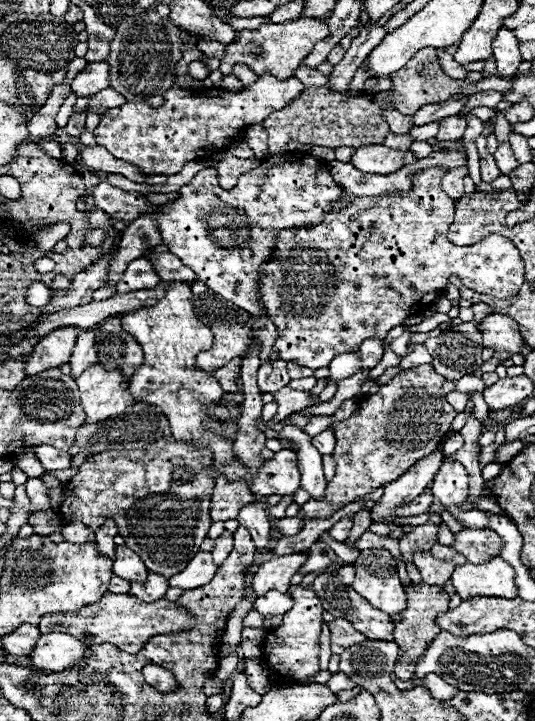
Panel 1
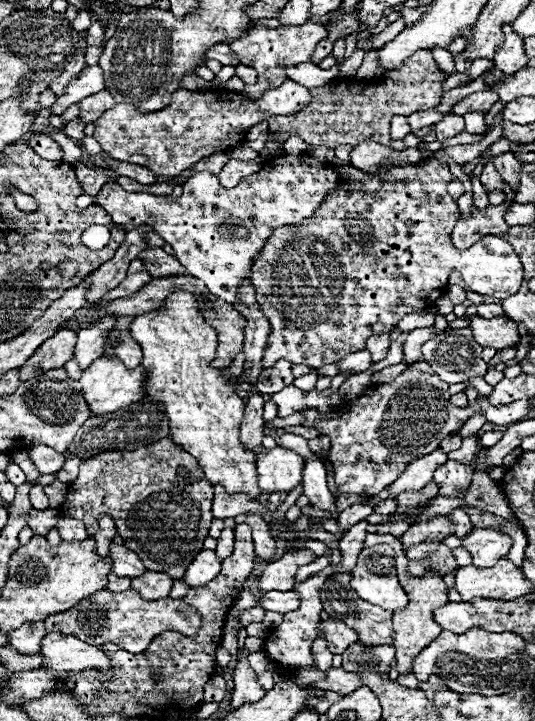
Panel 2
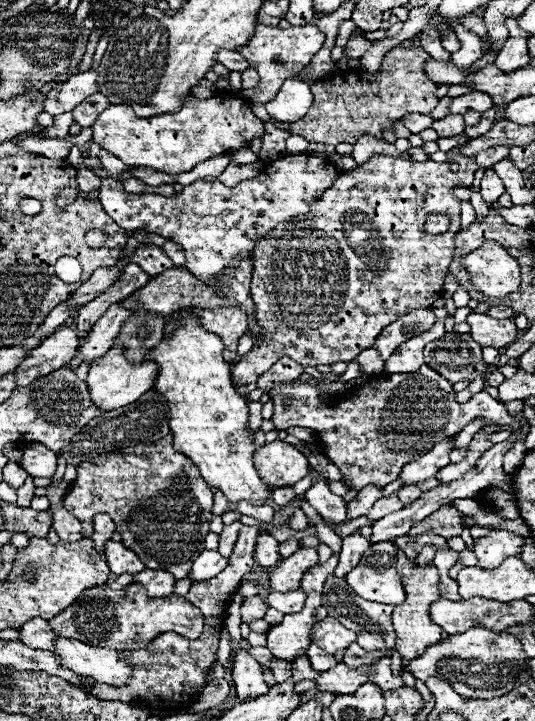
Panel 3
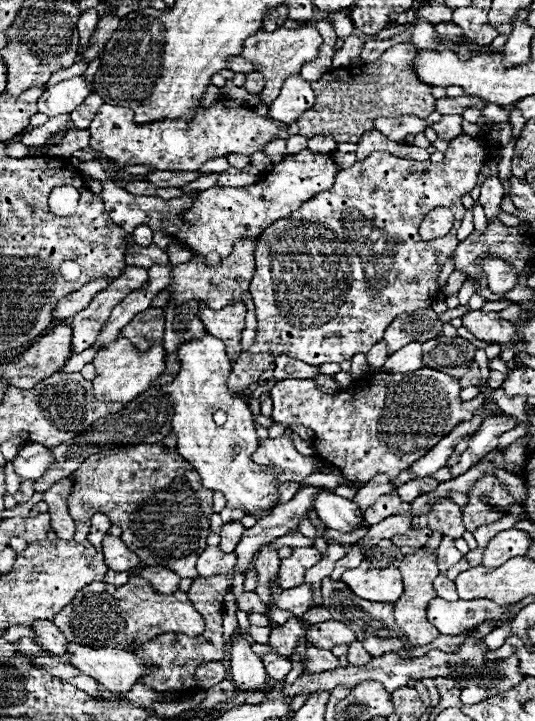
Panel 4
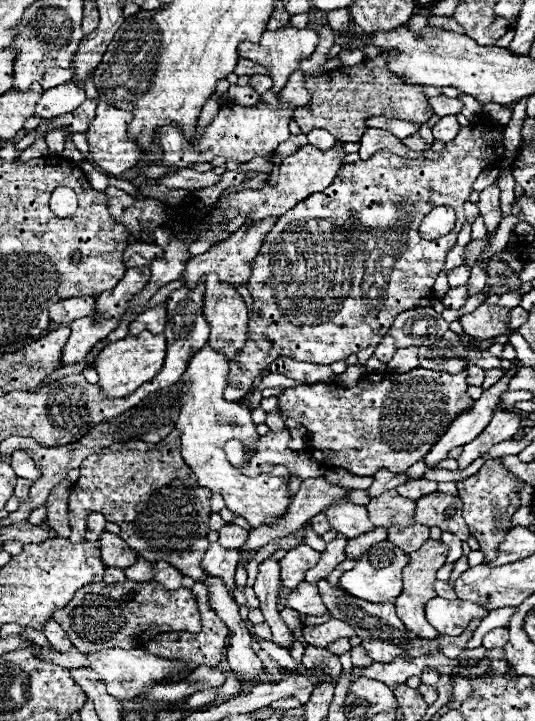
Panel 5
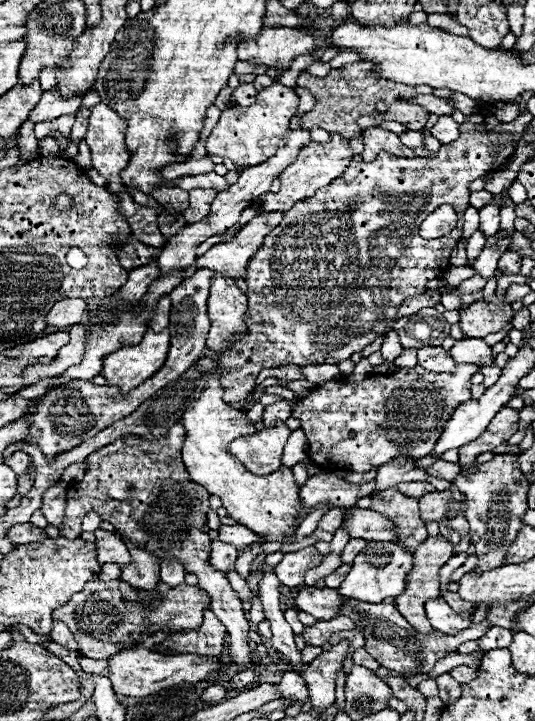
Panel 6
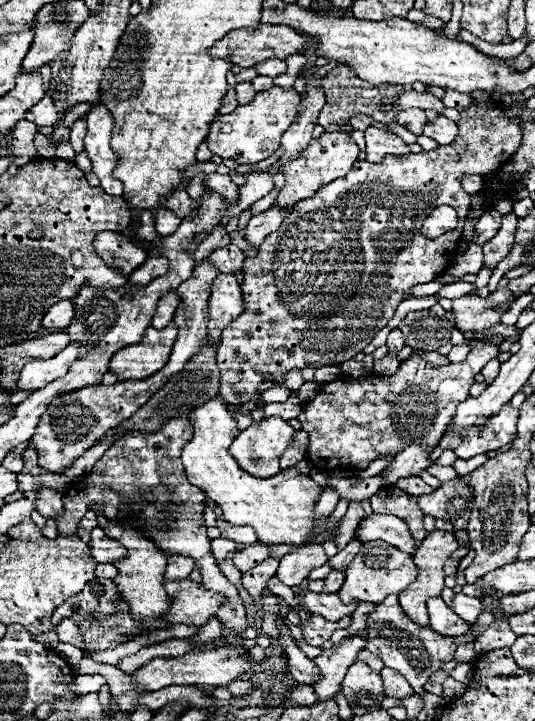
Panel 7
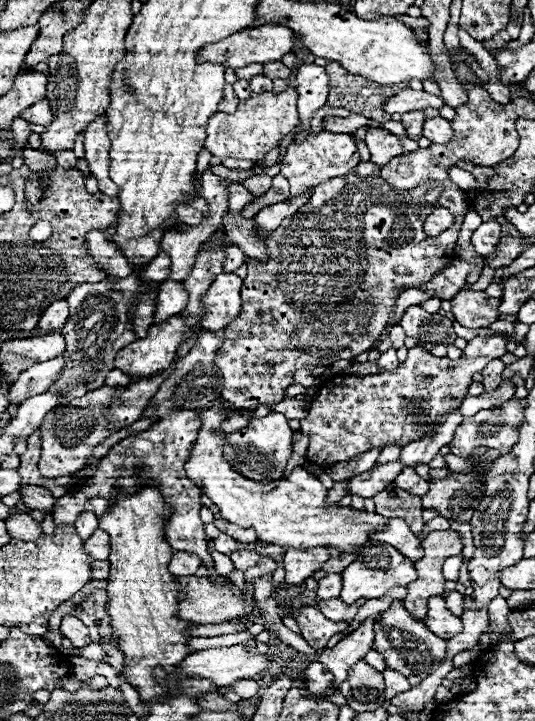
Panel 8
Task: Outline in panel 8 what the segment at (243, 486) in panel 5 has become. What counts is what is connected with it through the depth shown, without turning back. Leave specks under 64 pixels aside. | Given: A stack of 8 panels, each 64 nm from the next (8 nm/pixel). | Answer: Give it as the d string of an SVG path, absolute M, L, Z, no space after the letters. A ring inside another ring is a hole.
M214 406L200 414L202 428L198 432L198 440L190 452L190 460L186 462L186 474L194 480L196 486L220 508L224 520L252 528L260 542L286 546L286 548L336 548L340 552L358 552L364 542L370 540L372 532L386 528L388 518L356 510L350 506L342 506L340 502L326 504L328 488L322 486L318 478L308 474L304 468L294 468L290 478L272 480L272 482L254 482L238 472L234 472L222 456L224 436L214 434L222 422L224 414L222 408Z

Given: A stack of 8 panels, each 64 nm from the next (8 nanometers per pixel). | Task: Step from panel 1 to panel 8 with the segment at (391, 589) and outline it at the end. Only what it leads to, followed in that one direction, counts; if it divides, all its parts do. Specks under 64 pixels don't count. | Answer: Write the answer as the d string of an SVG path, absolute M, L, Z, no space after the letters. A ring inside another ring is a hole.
M368 540L356 554L356 560L342 572L342 592L340 598L346 604L354 604L358 598L382 598L390 588L408 586L416 580L414 564L404 558L396 548L390 544L376 544L376 540Z

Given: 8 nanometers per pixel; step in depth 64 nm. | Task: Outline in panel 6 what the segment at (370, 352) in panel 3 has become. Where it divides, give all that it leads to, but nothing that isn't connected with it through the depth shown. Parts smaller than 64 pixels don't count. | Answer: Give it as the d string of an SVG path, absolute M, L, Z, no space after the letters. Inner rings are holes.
M394 330L388 332L386 338L384 338L384 344L382 344L382 356L384 356L384 360L394 360L394 358L398 358L402 350L404 350L404 348L402 348L402 344L400 344L400 336L398 336Z

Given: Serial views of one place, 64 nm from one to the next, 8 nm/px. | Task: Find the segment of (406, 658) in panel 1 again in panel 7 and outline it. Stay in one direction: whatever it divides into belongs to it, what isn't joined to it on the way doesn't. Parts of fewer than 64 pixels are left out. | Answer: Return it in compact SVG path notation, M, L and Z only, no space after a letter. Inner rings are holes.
M434 530L430 532L422 542L420 542L420 548L414 556L414 564L418 566L418 578L400 594L400 606L404 612L408 612L408 616L412 620L416 620L416 624L420 626L428 626L428 612L426 612L426 600L430 596L440 596L442 594L442 588L444 588L444 572L442 572L442 566L444 562L450 558L450 554L454 550L458 550L460 544L456 542L454 534L452 532L444 532L444 530Z

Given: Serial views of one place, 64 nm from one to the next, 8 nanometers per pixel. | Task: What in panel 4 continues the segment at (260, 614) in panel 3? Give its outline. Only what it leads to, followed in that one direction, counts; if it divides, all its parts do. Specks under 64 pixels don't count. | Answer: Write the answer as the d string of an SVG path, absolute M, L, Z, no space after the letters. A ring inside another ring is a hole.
M244 592L242 596L238 596L236 598L236 604L238 604L238 608L240 610L244 610L244 612L258 612L258 614L266 614L264 610L266 610L266 606L260 602L260 598L258 598L258 594L254 594L254 592Z

